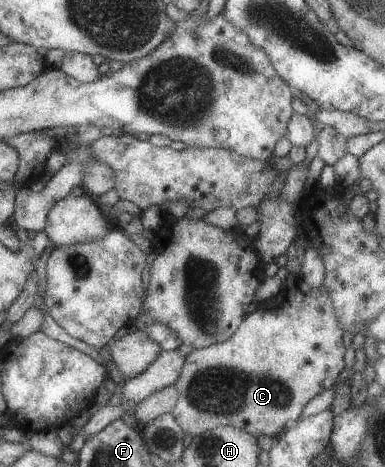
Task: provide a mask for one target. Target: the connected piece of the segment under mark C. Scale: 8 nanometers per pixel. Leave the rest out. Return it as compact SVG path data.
M300 273L288 274L277 295L264 301L253 313L246 314L229 340L194 349L186 356L180 377L173 384L179 398L170 413L184 432L192 437L215 427L231 425L256 437L277 438L286 430L285 424L289 420L300 418L311 399L339 380L339 374L346 368L344 354L347 340L329 300L327 286L314 289L307 286Z

